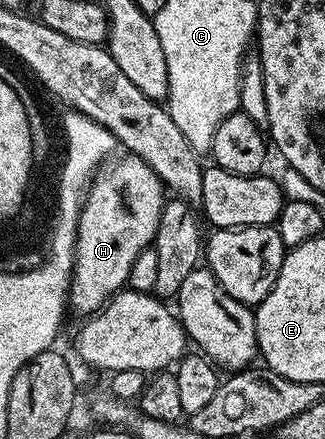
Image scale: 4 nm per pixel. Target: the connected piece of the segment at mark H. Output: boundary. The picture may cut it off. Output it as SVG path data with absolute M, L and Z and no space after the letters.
M134 155L117 156L110 156L94 173L85 199L81 202L81 214L77 220L77 246L73 252L73 278L69 284L68 299L68 304L72 308L74 305L81 315L96 313L113 294L126 288L131 263L135 263L139 251L152 246L153 237L159 227L159 215L167 200L163 192L163 182L145 160Z

